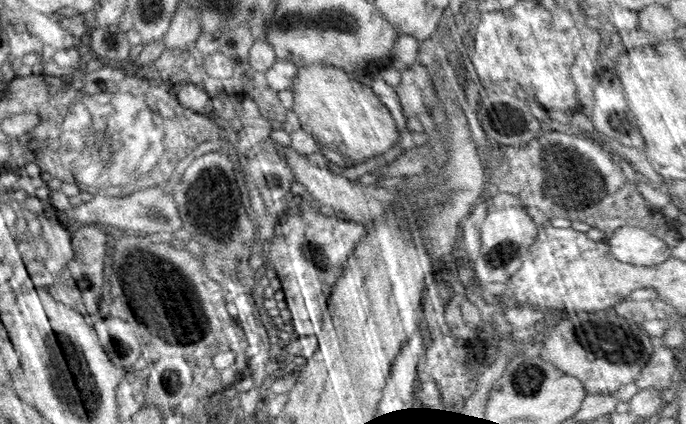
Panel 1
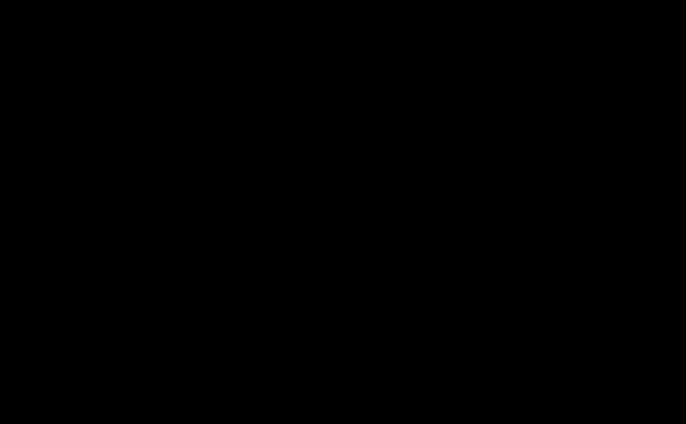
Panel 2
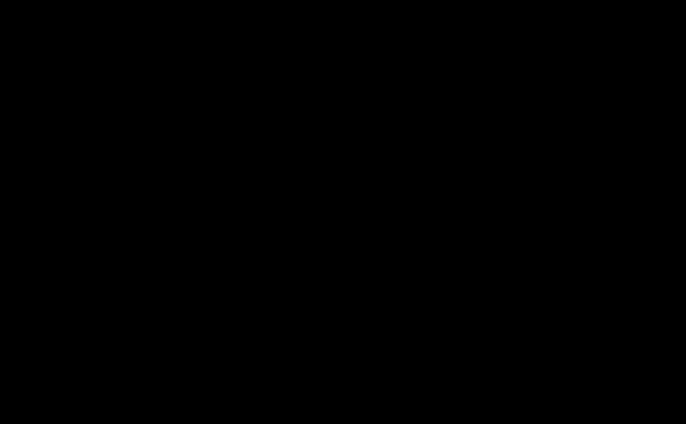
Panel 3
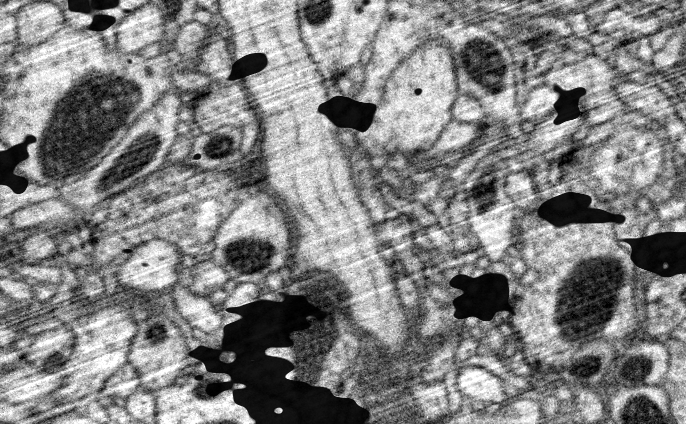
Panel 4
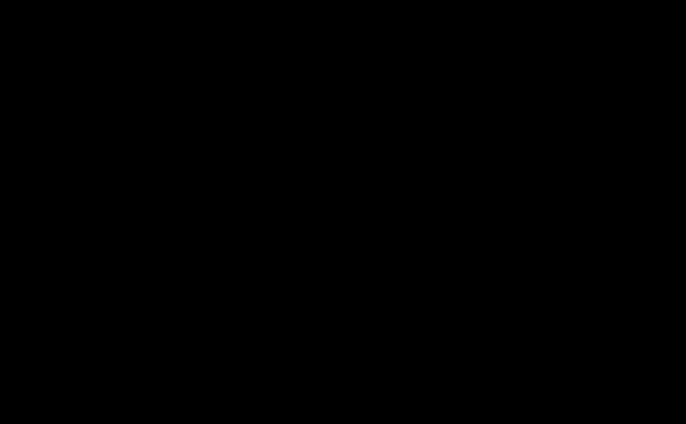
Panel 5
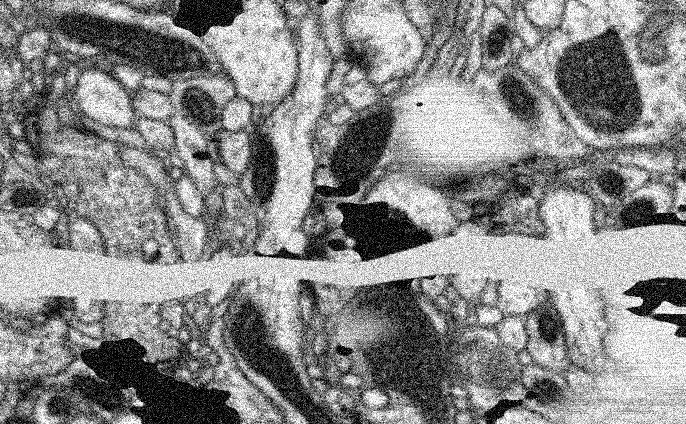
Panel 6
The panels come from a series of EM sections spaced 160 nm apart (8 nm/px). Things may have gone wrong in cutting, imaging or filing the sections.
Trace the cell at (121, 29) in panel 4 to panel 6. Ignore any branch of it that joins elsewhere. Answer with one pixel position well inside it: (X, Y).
(545, 10)

